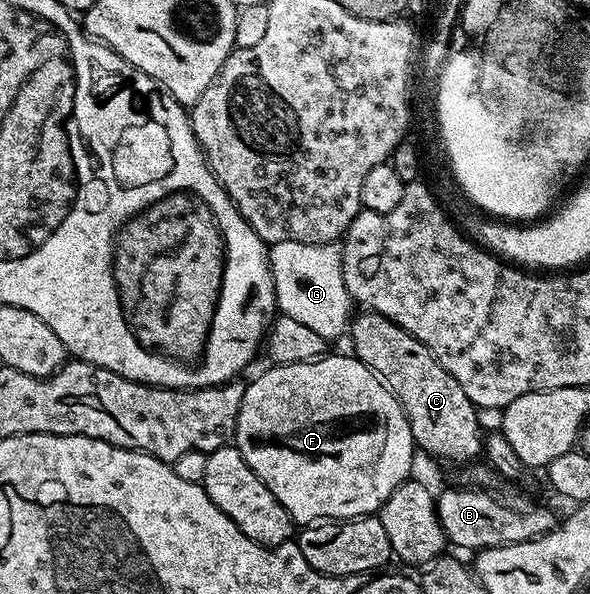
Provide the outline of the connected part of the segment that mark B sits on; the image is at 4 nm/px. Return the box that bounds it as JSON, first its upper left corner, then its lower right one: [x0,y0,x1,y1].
[436,488,556,551]

